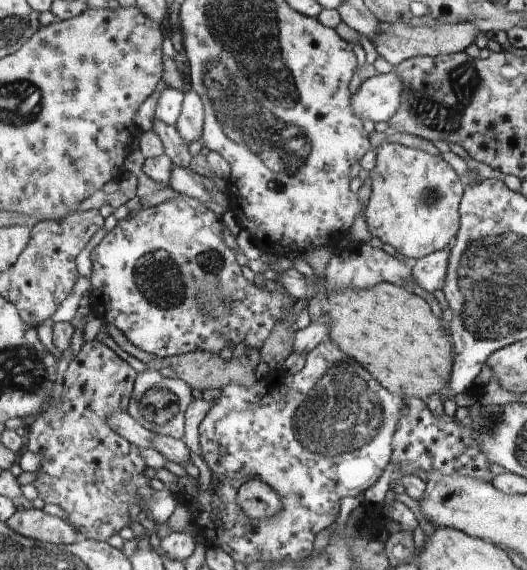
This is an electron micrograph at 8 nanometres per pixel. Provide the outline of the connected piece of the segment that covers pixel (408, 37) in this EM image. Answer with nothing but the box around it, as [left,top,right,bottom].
[374,22,483,69]

